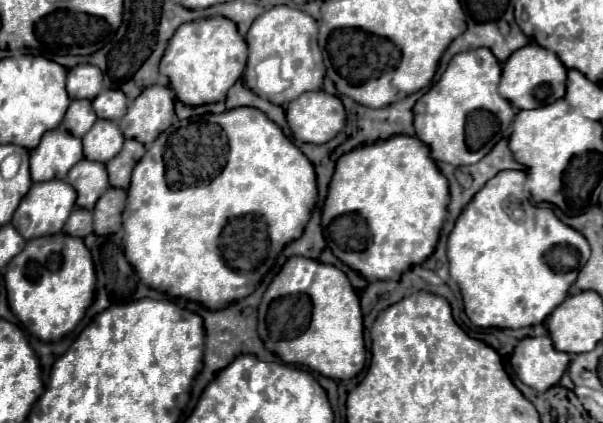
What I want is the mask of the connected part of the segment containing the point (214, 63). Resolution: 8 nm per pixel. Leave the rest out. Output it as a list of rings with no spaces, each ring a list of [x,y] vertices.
[[[216,16],[198,22],[182,24],[168,42],[166,54],[160,62],[160,74],[168,76],[170,88],[176,98],[186,106],[202,106],[212,102],[224,102],[226,92],[242,76],[246,68],[248,48],[244,38],[236,32],[232,20]]]

